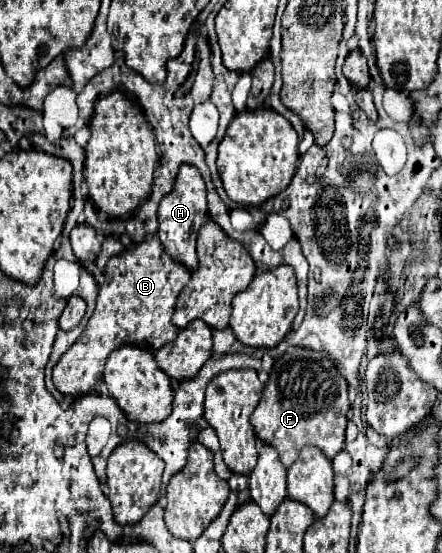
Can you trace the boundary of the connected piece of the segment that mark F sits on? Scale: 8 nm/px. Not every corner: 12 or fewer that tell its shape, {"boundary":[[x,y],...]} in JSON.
{"boundary":[[326,353],[276,359],[250,423],[290,467],[344,449],[346,379]]}

